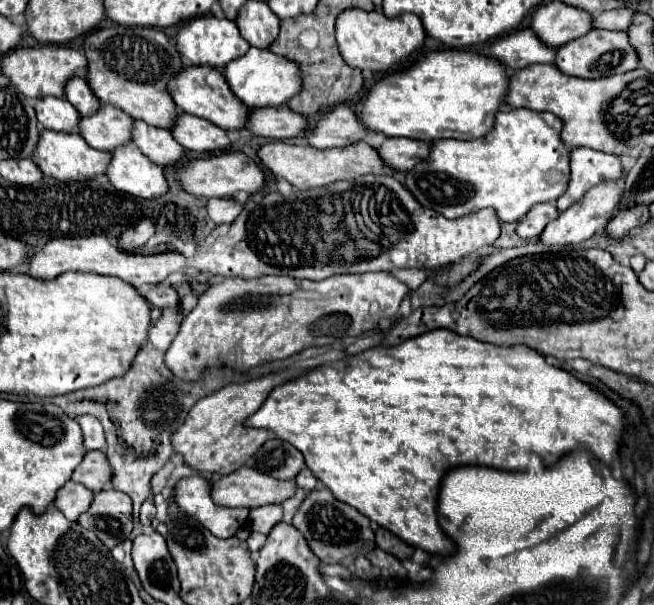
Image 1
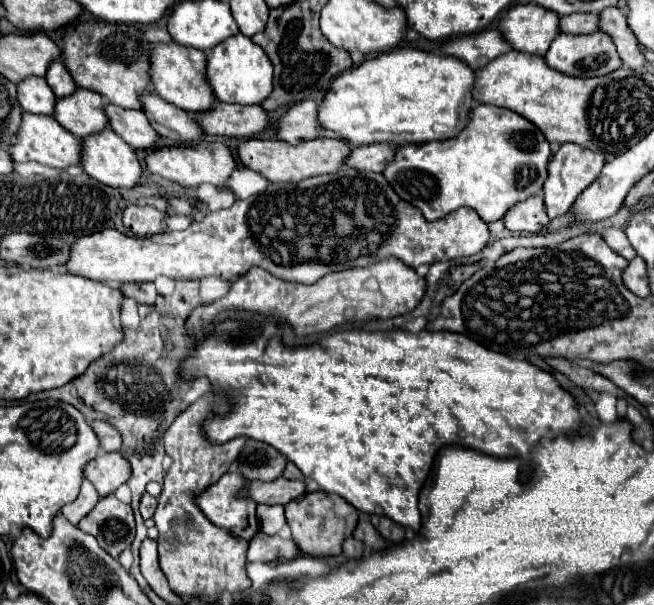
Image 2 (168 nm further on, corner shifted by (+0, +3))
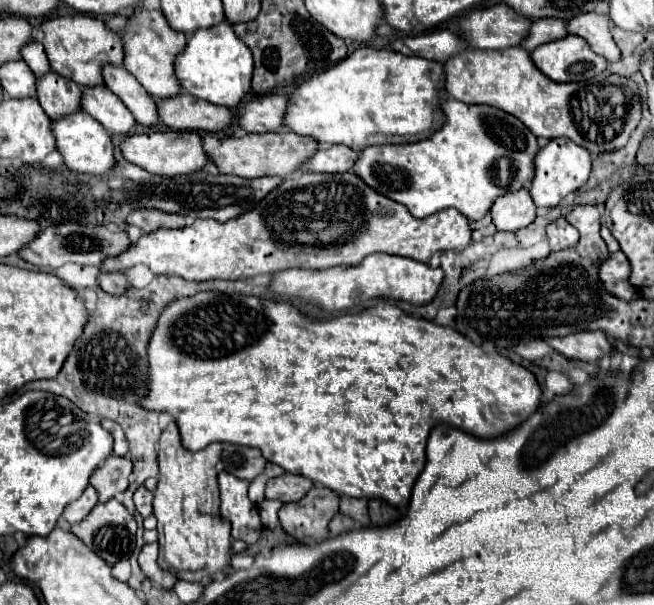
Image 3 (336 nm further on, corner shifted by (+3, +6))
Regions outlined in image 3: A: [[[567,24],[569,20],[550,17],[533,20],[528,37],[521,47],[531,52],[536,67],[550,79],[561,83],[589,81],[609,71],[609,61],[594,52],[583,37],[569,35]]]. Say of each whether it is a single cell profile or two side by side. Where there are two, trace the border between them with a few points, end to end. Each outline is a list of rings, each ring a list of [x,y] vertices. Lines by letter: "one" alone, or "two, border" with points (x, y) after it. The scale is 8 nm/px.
A: two, border (568, 35), (543, 42), (532, 52)

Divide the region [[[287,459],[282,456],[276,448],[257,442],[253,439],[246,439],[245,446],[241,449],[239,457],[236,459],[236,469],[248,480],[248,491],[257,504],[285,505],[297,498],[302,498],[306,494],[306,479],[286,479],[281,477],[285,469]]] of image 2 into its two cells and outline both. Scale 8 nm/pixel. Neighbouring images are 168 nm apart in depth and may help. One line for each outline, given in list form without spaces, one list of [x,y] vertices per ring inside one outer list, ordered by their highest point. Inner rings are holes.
[[[246,439],[235,466],[249,482],[257,480],[270,482],[281,477],[285,464],[287,459],[273,446]]]
[[[279,477],[270,482],[250,481],[248,491],[257,504],[285,505],[306,494],[306,479],[286,479]]]

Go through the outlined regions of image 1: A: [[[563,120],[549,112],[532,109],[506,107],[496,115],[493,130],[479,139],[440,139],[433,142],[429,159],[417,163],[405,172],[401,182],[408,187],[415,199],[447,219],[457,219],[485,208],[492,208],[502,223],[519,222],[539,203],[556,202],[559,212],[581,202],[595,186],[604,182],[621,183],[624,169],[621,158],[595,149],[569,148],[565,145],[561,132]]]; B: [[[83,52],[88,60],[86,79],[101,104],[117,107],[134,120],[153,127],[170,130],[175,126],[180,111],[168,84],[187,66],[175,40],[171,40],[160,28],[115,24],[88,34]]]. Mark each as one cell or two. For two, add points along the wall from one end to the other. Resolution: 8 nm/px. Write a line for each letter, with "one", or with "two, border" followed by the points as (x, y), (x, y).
A: two, border (571, 149), (569, 155), (570, 177), (564, 192), (556, 202)
B: one

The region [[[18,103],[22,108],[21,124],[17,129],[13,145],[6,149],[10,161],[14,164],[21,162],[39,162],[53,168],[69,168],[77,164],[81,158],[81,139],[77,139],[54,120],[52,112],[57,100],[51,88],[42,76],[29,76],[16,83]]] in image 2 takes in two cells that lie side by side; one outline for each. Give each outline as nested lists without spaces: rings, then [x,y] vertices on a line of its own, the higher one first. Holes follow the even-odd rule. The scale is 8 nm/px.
[[[29,76],[16,83],[17,98],[23,112],[52,115],[57,100],[42,76]]]
[[[23,112],[13,145],[6,149],[6,152],[9,153],[10,161],[15,162],[14,164],[39,162],[39,164],[53,166],[57,169],[69,168],[69,166],[77,164],[81,158],[80,150],[81,139],[77,139],[71,132],[66,131],[57,120],[54,120],[52,115]]]

